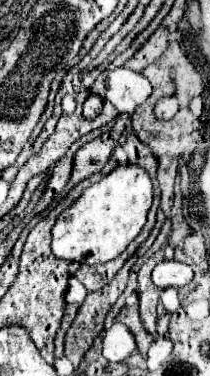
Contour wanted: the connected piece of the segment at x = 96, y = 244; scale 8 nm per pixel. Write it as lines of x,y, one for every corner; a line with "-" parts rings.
134,164
118,166
108,176
104,176
100,182
86,188
82,196
58,216
52,228
52,254
56,258
64,258
68,262
78,262
78,264
88,264
88,266
106,264
114,260
118,254
122,254
126,246
140,234
142,226
146,224
146,214
150,206
152,206
152,182
146,170

